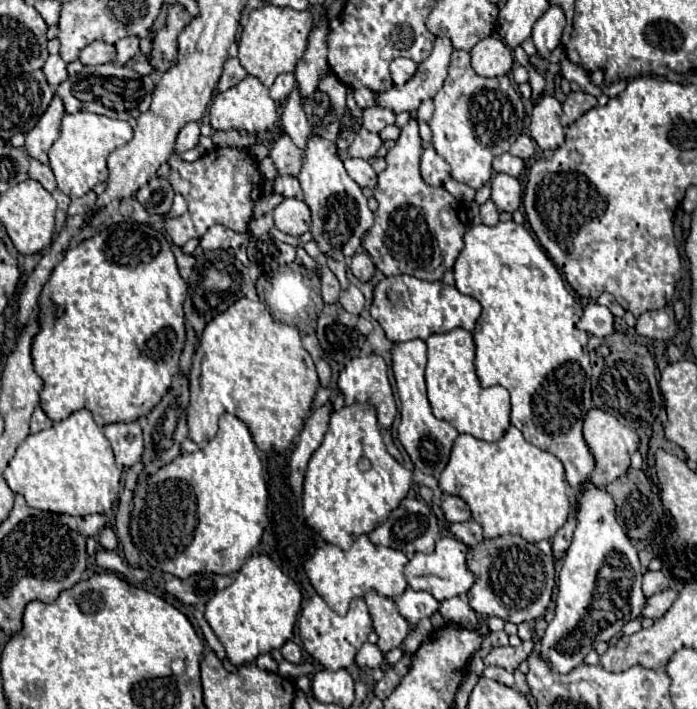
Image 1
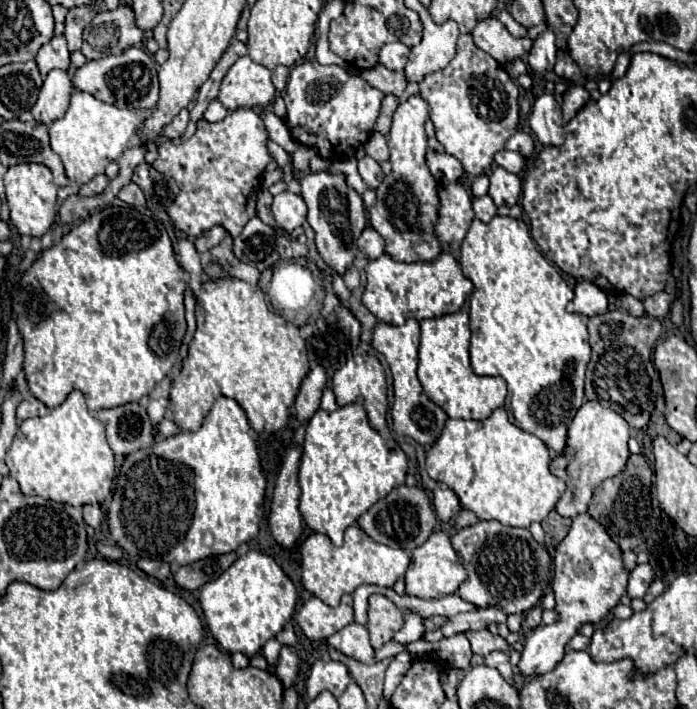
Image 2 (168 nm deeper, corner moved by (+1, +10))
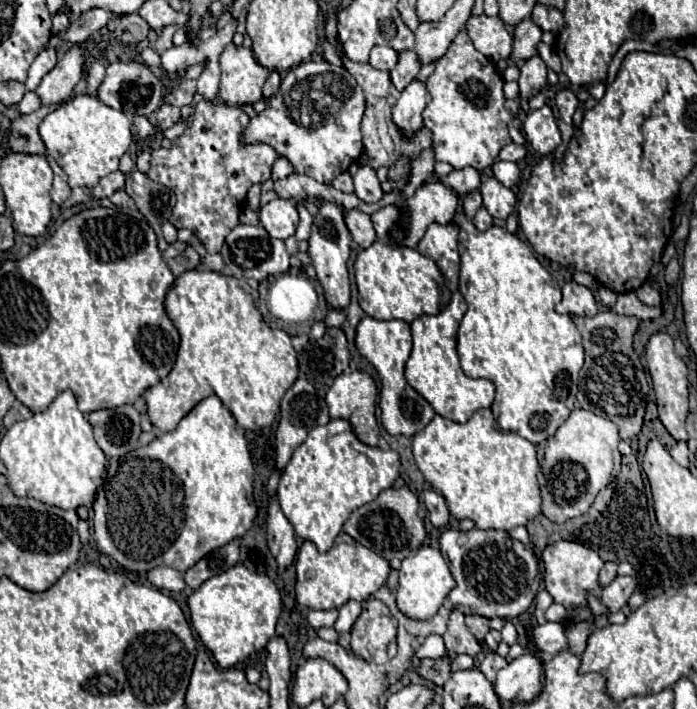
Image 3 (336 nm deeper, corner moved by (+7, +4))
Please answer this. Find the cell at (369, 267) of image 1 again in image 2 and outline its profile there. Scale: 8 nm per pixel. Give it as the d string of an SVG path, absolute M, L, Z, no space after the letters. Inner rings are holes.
M366 228L362 232L362 236L358 238L358 250L364 252L370 260L380 258L384 254L384 240L380 238L380 234L374 228Z

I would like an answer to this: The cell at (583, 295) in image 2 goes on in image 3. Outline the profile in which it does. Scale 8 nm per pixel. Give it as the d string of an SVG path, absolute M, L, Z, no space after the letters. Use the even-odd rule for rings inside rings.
M572 280L562 286L562 300L556 306L556 312L558 314L594 316L598 312L598 304L586 286L580 286Z

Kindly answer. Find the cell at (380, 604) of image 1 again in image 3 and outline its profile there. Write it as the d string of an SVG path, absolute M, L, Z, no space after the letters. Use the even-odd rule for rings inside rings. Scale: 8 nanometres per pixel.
M368 598L362 604L362 614L352 626L350 650L364 660L374 658L378 650L386 650L386 646L396 638L396 626L398 622L386 604L376 598Z

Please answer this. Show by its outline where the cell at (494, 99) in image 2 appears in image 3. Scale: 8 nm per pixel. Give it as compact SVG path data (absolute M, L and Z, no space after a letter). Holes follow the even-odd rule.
M462 30L448 52L436 62L434 74L426 80L432 100L424 108L424 126L434 134L434 154L436 160L448 162L454 168L472 166L484 170L494 164L502 146L510 144L508 122L510 112L504 108L502 76L498 76L496 66L490 58L480 54L470 42L466 30Z

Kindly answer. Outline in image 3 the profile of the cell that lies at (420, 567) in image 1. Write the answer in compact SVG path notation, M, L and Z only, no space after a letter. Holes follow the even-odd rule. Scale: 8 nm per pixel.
M422 546L420 550L416 550L414 554L410 554L408 558L402 560L400 566L400 584L396 588L396 604L398 610L402 614L406 614L412 620L428 620L432 618L438 608L442 606L444 598L448 596L448 592L456 586L446 560L442 558L440 550L430 548L430 546Z

